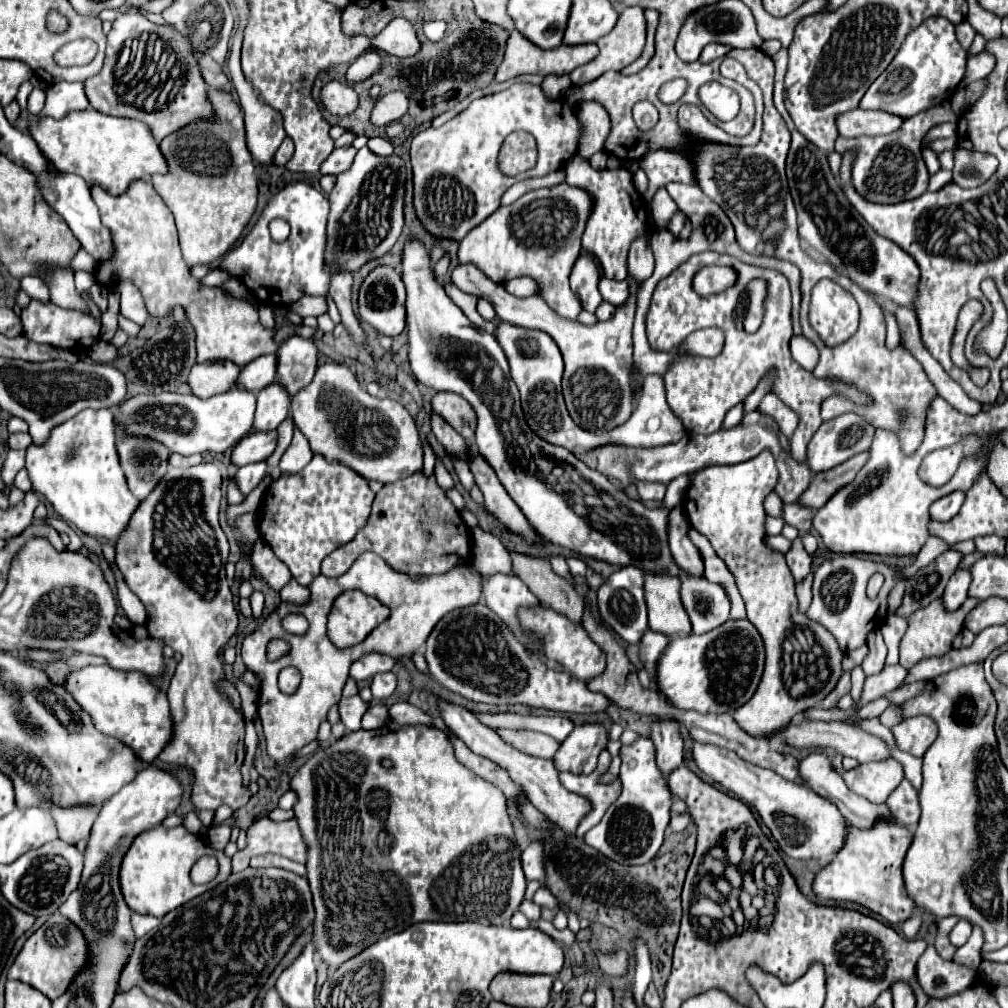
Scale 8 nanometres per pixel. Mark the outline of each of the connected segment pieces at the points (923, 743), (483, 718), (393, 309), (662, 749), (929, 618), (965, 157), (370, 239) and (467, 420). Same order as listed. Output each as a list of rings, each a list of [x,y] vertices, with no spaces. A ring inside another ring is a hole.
[[[929,716],[905,718],[901,724],[893,726],[891,730],[897,740],[897,746],[903,752],[909,752],[917,758],[921,758],[937,738],[937,724]]]
[[[479,712],[474,716],[490,728],[529,729],[545,732],[559,742],[563,742],[575,726],[569,718],[565,718],[561,714],[557,714],[557,716],[521,716],[510,713],[493,715]]]
[[[391,266],[373,268],[359,288],[359,318],[371,324],[379,334],[397,336],[405,328],[405,286]]]
[[[671,718],[657,722],[651,722],[651,740],[657,748],[657,766],[663,772],[663,776],[669,776],[671,770],[683,764],[683,738],[679,734],[677,722]]]
[[[941,596],[935,598],[929,606],[917,610],[915,614],[909,616],[909,628],[901,640],[901,660],[899,664],[907,670],[911,670],[917,662],[921,662],[923,658],[931,658],[931,656],[943,656],[947,654],[951,648],[953,648],[953,640],[955,636],[963,630],[963,620],[965,616],[979,604],[977,598],[967,598],[963,602],[961,608],[953,610],[953,612],[947,612],[943,606],[941,606]]]
[[[955,148],[955,168],[953,168],[953,180],[961,188],[975,188],[981,186],[995,170],[997,170],[997,158],[985,152],[977,150],[965,150]]]
[[[367,146],[355,156],[353,166],[337,176],[337,184],[329,196],[331,214],[327,224],[325,264],[329,272],[359,270],[365,262],[389,252],[405,226],[403,198],[405,198],[407,168],[401,156],[379,156]]]
[[[437,392],[431,404],[433,410],[439,412],[467,442],[473,442],[473,430],[477,426],[475,414],[473,410],[469,410],[469,404],[461,396],[449,392]]]

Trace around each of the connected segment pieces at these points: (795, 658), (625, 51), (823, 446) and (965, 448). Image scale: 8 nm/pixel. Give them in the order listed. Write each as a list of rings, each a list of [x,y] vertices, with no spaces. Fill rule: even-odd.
[[[763,450],[761,454],[757,454],[757,458],[751,458],[749,462],[741,462],[737,466],[713,466],[713,468],[693,472],[689,490],[685,492],[685,498],[683,498],[683,508],[687,510],[687,518],[691,526],[699,534],[703,534],[711,542],[719,558],[725,560],[745,600],[747,620],[761,632],[765,642],[767,662],[765,662],[761,684],[757,692],[753,694],[753,698],[741,708],[737,708],[733,714],[737,724],[751,736],[769,736],[771,732],[785,726],[785,722],[791,722],[795,714],[801,714],[805,708],[817,706],[837,686],[843,674],[843,668],[841,668],[843,652],[837,646],[837,640],[833,638],[833,634],[829,634],[829,630],[825,630],[825,626],[809,620],[807,614],[799,612],[795,582],[793,582],[793,574],[789,574],[789,568],[785,564],[785,556],[767,548],[763,542],[765,538],[763,498],[769,492],[773,492],[773,486],[777,486],[777,466],[773,462],[773,454],[769,454],[769,450]]]
[[[629,6],[629,8],[623,8],[615,28],[597,40],[597,46],[599,46],[599,56],[583,66],[579,66],[577,70],[571,72],[571,80],[573,84],[585,84],[585,82],[591,82],[595,80],[599,74],[607,72],[607,70],[621,70],[625,66],[629,66],[633,60],[637,60],[643,52],[643,46],[645,46],[645,16],[643,16],[643,8],[639,6]]]
[[[851,412],[833,418],[833,422],[823,422],[823,426],[815,432],[813,440],[809,442],[809,448],[807,448],[807,464],[809,464],[809,468],[813,472],[829,470],[829,468],[833,468],[833,466],[849,460],[851,456],[869,450],[871,440],[873,440],[873,434],[875,434],[875,428],[869,422],[865,422],[861,416],[851,414]]]
[[[969,436],[965,438],[965,442],[951,446],[951,448],[943,448],[943,450],[935,450],[931,454],[925,456],[921,468],[919,468],[919,476],[923,482],[931,484],[931,486],[941,486],[945,482],[951,480],[951,476],[957,470],[957,464],[963,456],[975,454],[977,452],[977,438]]]

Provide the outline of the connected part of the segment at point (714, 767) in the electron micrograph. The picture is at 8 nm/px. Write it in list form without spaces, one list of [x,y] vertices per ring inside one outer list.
[[[693,742],[693,758],[697,766],[713,778],[713,782],[727,788],[741,802],[755,806],[763,824],[779,844],[779,850],[795,860],[829,860],[843,844],[845,818],[829,800],[813,794],[813,790],[789,782],[767,768],[757,768],[741,760],[735,752],[711,744]]]

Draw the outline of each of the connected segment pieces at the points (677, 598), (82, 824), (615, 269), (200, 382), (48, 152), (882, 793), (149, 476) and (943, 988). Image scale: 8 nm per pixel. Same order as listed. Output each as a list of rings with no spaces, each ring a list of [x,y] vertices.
[[[645,574],[648,626],[661,634],[691,632],[691,622],[681,606],[681,580],[671,574]]]
[[[85,804],[85,808],[51,806],[51,816],[57,822],[59,838],[69,844],[77,844],[79,840],[87,838],[91,834],[91,826],[97,820],[101,808],[103,804],[91,804],[91,806]]]
[[[575,156],[565,164],[565,182],[577,188],[585,188],[589,194],[595,196],[593,210],[589,214],[589,220],[581,238],[581,246],[593,256],[597,256],[599,262],[603,262],[605,278],[611,278],[611,280],[627,278],[627,250],[633,238],[637,238],[639,234],[647,232],[647,228],[650,228],[645,201],[639,198],[642,194],[633,188],[632,177],[632,173],[623,167],[617,170],[607,170],[607,168],[595,170],[581,156]]]
[[[203,362],[195,364],[189,374],[189,386],[195,396],[211,398],[229,390],[239,374],[239,366],[233,362]]]
[[[89,108],[83,112],[71,112],[63,120],[41,118],[31,126],[31,136],[57,170],[73,172],[87,184],[101,186],[113,196],[123,194],[135,180],[169,172],[159,142],[153,138],[149,126],[139,120],[115,118]]]
[[[887,758],[885,762],[859,764],[857,768],[843,774],[843,780],[855,794],[877,804],[883,804],[903,778],[903,766],[893,758]]]
[[[117,438],[117,452],[129,490],[139,500],[147,498],[167,472],[167,448],[149,438]]]
[[[929,946],[925,954],[919,958],[917,980],[925,994],[937,1000],[959,994],[967,988],[973,988],[979,982],[977,974],[971,968],[959,966],[953,960],[943,960],[937,954],[935,946]]]

